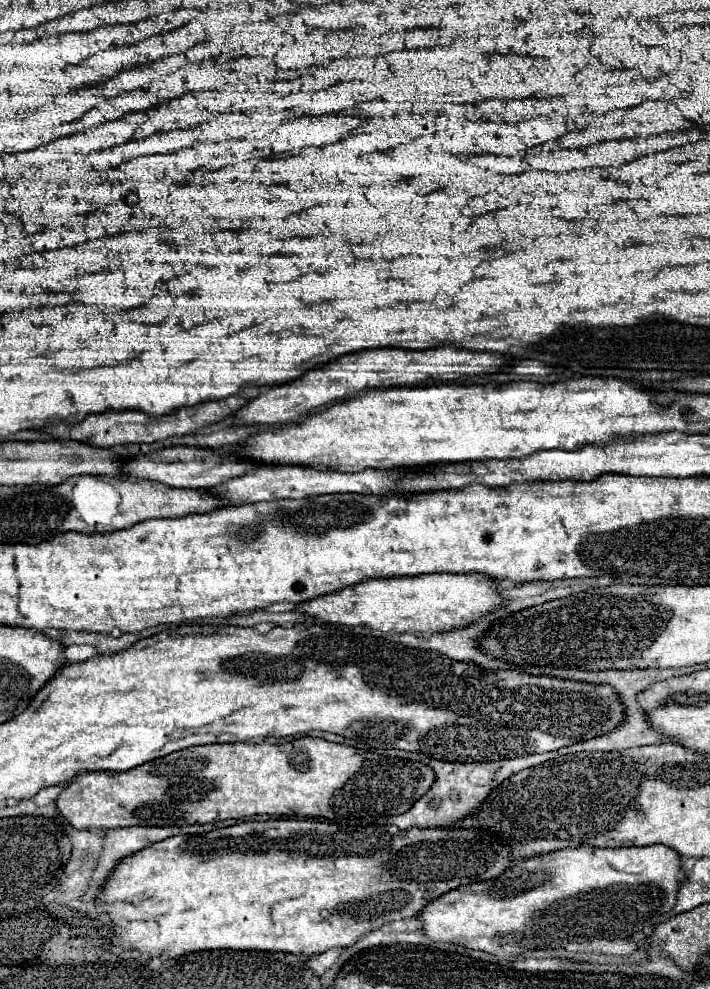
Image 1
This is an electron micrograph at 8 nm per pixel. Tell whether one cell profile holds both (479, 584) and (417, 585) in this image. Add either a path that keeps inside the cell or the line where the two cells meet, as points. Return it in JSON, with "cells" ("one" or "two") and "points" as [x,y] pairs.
{"cells":"one","points":[[448,583]]}

